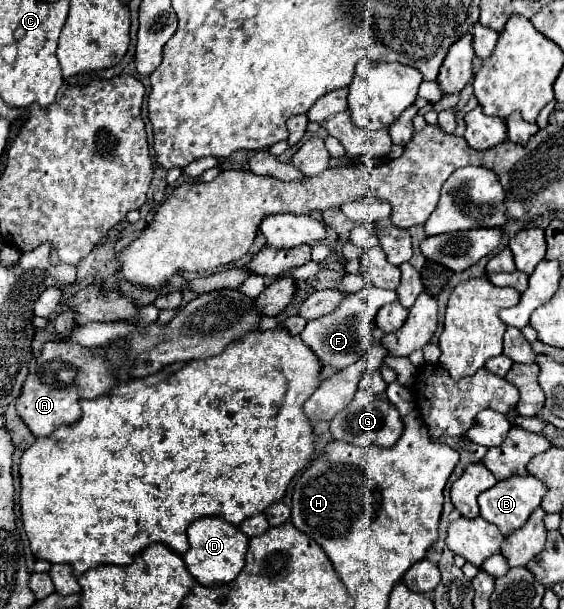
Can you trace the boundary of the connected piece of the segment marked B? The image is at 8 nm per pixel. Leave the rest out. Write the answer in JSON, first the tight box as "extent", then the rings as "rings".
{"extent":[479,476,547,536],"rings":[[[517,476],[517,478],[505,480],[505,482],[497,482],[493,488],[485,490],[485,492],[479,496],[481,516],[483,516],[487,522],[495,524],[495,526],[501,530],[503,536],[509,536],[509,534],[513,534],[515,530],[519,530],[519,528],[527,522],[527,518],[531,516],[531,512],[533,512],[535,508],[541,506],[541,500],[543,500],[545,494],[547,494],[545,484],[543,484],[541,480],[537,480],[537,478],[533,478],[533,476],[525,476],[525,478]]]}

